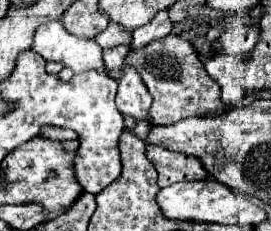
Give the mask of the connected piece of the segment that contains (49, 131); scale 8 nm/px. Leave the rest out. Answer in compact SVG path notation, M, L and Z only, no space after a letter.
M43 126L41 136L51 138L51 140L75 140L77 138L77 134L73 130L63 130L63 128L55 128L55 126Z

